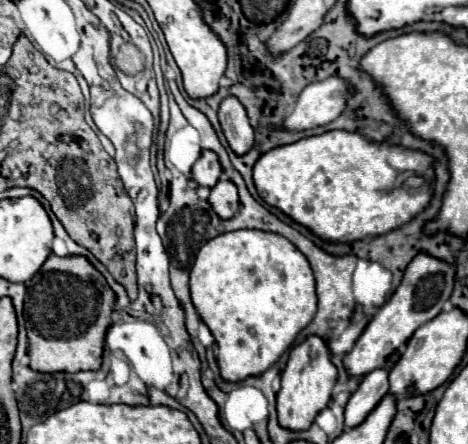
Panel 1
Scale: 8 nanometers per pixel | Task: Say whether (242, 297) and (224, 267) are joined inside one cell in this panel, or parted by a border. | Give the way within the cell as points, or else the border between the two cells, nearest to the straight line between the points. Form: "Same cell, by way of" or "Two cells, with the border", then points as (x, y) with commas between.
Same cell, by way of (243, 273)

